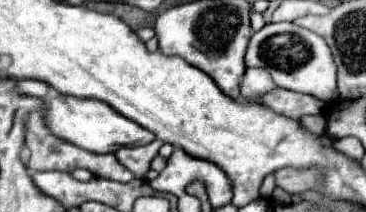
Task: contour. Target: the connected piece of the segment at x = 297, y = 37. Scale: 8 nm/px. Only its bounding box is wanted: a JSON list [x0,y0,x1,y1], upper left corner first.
[246,22,340,100]

